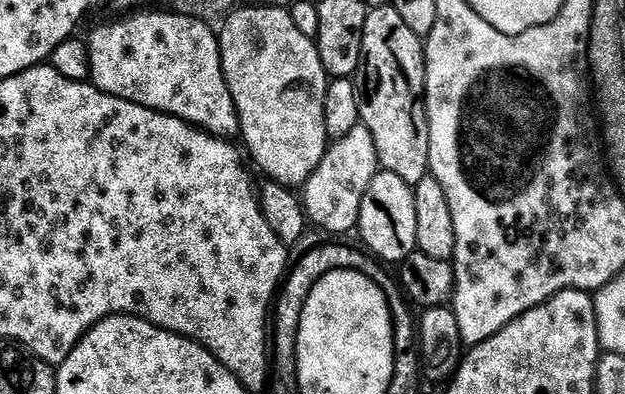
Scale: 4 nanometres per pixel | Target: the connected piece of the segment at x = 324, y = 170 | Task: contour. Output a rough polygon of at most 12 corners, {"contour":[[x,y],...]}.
{"contour":[[365,125],[332,142],[303,186],[329,233],[352,234],[378,171]]}

